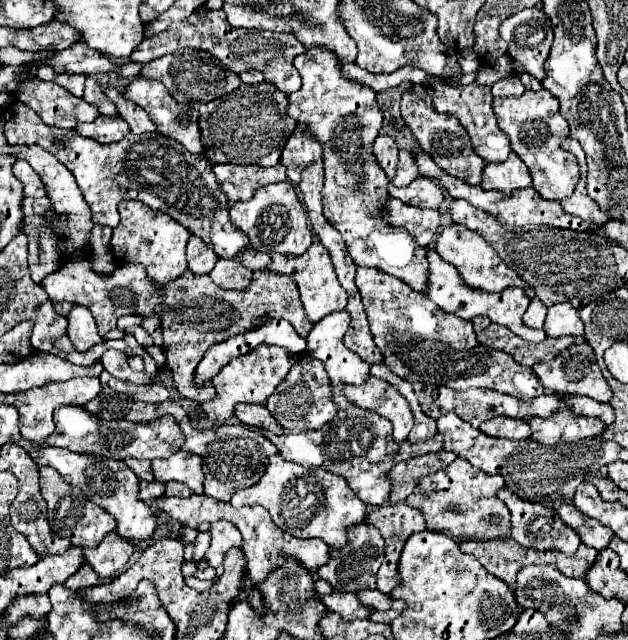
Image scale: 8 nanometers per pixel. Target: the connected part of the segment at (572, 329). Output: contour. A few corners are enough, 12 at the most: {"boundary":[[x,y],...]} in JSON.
{"boundary":[[570,303],[548,307],[548,337],[580,337],[584,325]]}

